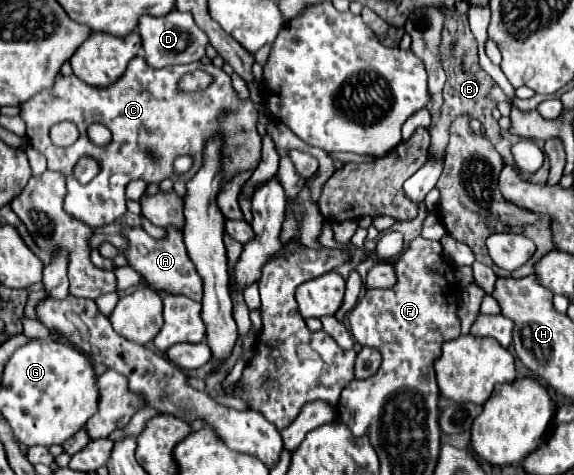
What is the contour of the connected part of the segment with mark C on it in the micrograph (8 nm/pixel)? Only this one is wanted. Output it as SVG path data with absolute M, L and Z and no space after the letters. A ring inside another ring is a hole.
M136 56L130 60L126 72L116 80L112 82L110 86L104 86L104 88L96 88L96 86L90 86L86 82L82 82L78 76L62 76L58 74L52 88L46 88L42 92L38 92L36 96L32 96L30 100L22 102L20 104L20 118L26 122L26 136L30 138L32 142L32 148L38 150L40 154L46 156L48 160L48 170L54 170L54 172L60 172L64 178L66 178L66 196L64 196L64 210L66 214L70 214L72 218L76 218L78 222L90 226L90 228L98 228L98 226L104 226L104 224L110 224L114 220L118 220L120 216L124 216L124 188L130 180L138 180L142 178L144 182L162 182L164 178L172 178L174 182L176 180L182 180L182 182L188 182L188 178L200 170L200 162L202 162L202 148L204 148L204 138L208 138L208 134L212 134L212 126L224 126L224 130L228 130L228 142L232 142L232 158L228 158L228 166L224 166L224 170L228 170L226 178L224 178L224 184L238 172L238 170L248 170L248 168L254 168L258 162L260 162L260 146L262 146L262 138L260 134L256 132L256 120L258 120L258 106L252 102L252 100L238 100L236 98L236 92L232 90L232 84L230 84L230 76L222 70L222 68L216 68L212 64L202 64L202 62L192 62L192 64L184 64L184 66L166 66L166 68L150 68L142 56ZM192 70L204 70L208 72L214 80L210 82L208 88L204 90L198 90L198 92L184 92L178 88L178 82L184 74L192 72ZM56 122L74 122L78 132L80 132L80 138L68 146L68 148L58 148L52 144L50 140L50 128L56 124ZM90 124L104 124L110 132L112 132L112 142L108 146L96 146L90 142L86 130ZM148 126L150 126L150 148L156 150L156 154L160 154L160 166L156 166L156 162L152 162L152 158L148 158L148 144L146 144L146 138L148 138ZM82 156L90 156L98 162L100 166L100 172L102 176L96 176L90 184L80 184L76 178L74 178L74 168L72 164L76 164ZM178 156L190 156L194 160L192 168L184 174L176 174L174 172L174 160Z

